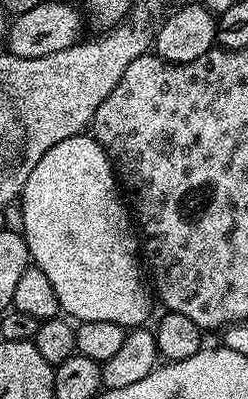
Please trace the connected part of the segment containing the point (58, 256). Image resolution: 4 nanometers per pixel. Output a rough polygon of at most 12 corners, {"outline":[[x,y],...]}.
{"outline":[[58,141],[18,200],[61,312],[140,329],[154,291],[108,154]]}

